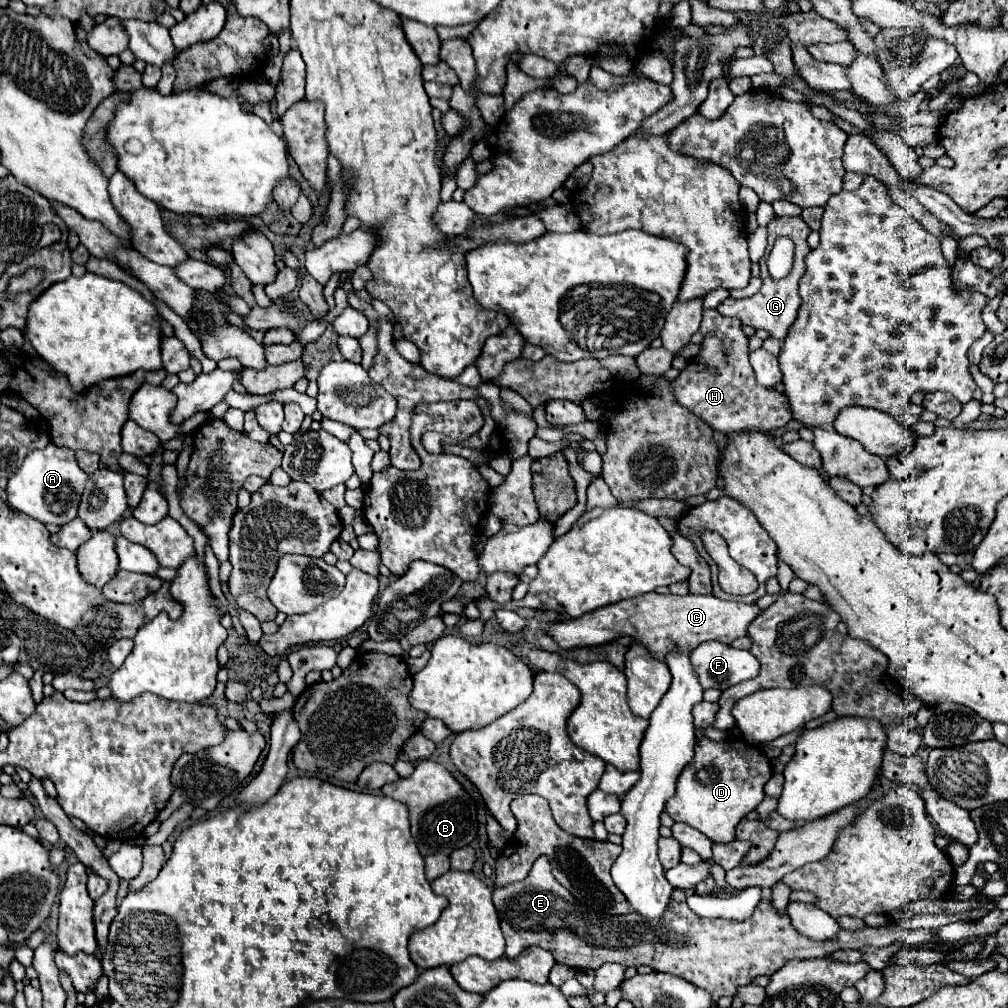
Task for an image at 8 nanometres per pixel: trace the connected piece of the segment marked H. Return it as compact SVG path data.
M704 310L700 332L704 334L702 354L690 360L680 376L672 382L674 398L722 434L750 430L772 432L784 428L792 420L788 398L774 388L758 386L754 370L748 362L748 338L742 332L742 324L736 318L724 318L716 310Z

